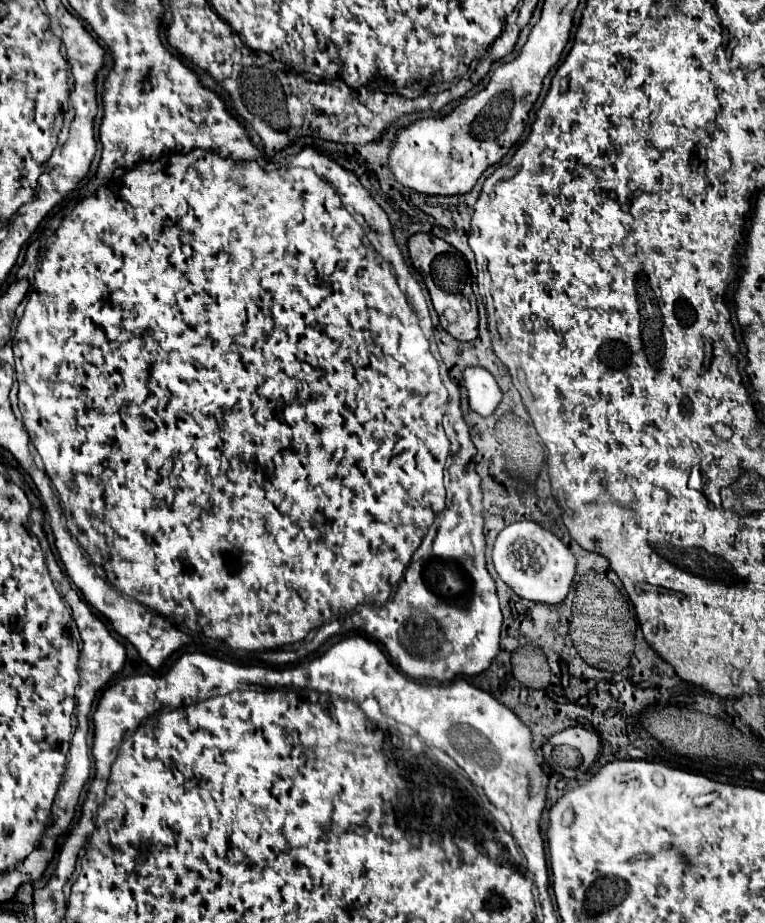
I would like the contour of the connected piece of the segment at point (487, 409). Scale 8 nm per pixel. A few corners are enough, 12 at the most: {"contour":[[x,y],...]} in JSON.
{"contour":[[480,366],[462,370],[470,408],[490,416],[502,400],[492,374]]}

